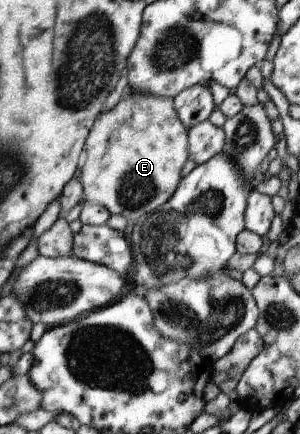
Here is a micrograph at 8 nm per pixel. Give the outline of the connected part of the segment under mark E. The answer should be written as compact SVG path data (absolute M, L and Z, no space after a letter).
M125 90L112 109L101 112L101 116L97 117L86 140L86 159L80 172L85 201L102 204L113 214L120 214L135 223L142 222L145 216L163 207L176 194L183 180L183 166L189 160L188 144L188 126L178 115L175 99Z

